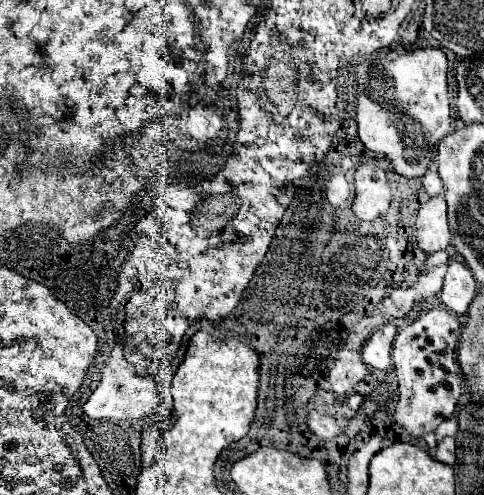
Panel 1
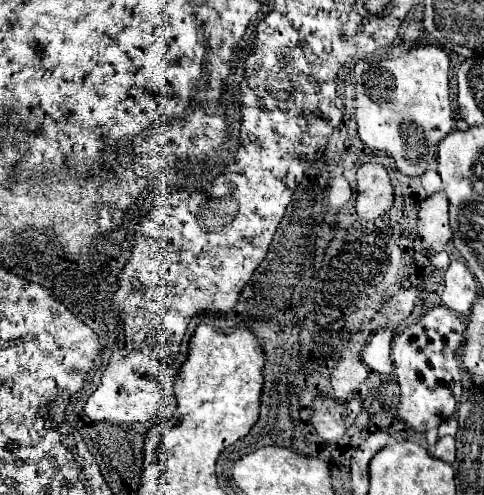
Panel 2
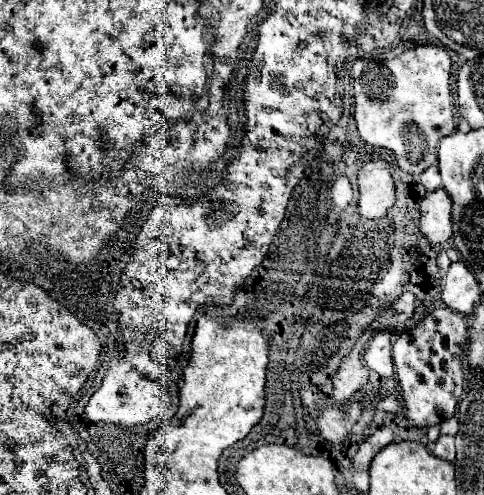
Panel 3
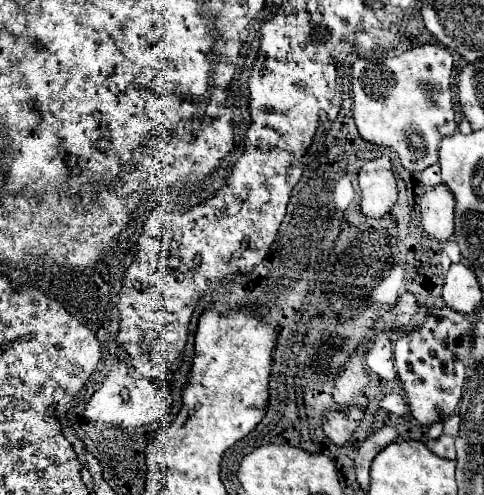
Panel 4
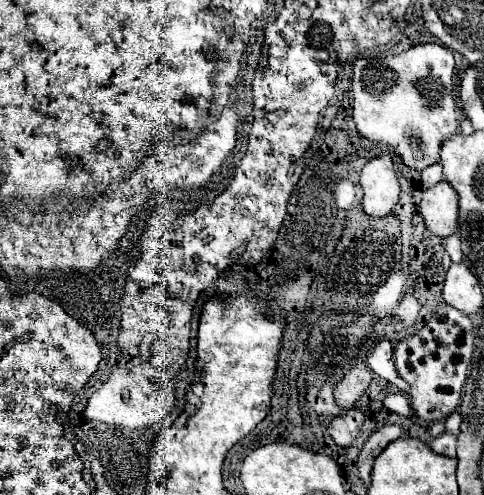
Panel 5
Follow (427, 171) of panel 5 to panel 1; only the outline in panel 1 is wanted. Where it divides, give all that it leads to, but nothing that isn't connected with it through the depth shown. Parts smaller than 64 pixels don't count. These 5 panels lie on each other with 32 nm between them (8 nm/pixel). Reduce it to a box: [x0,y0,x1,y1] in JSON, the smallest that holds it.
[422,170,444,196]

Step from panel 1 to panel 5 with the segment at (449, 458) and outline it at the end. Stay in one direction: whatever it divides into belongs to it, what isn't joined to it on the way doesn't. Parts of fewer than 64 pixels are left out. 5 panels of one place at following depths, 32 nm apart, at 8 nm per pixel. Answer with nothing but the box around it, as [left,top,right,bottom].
[430,434,456,458]

